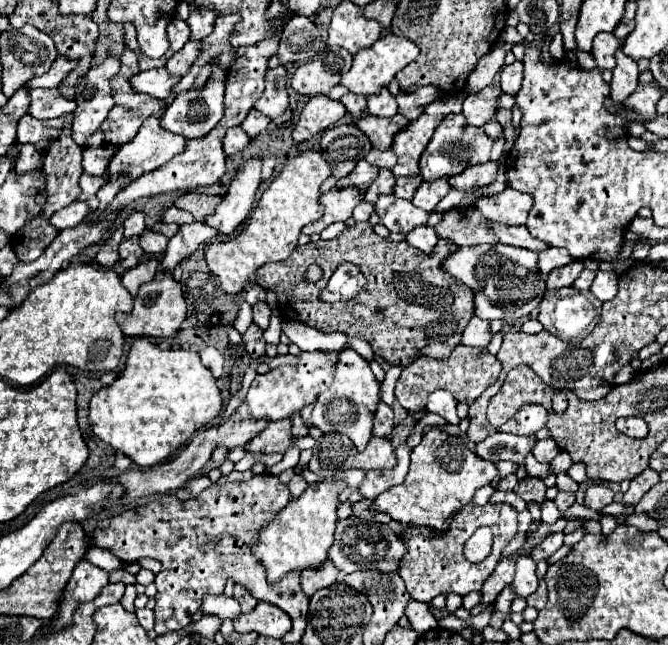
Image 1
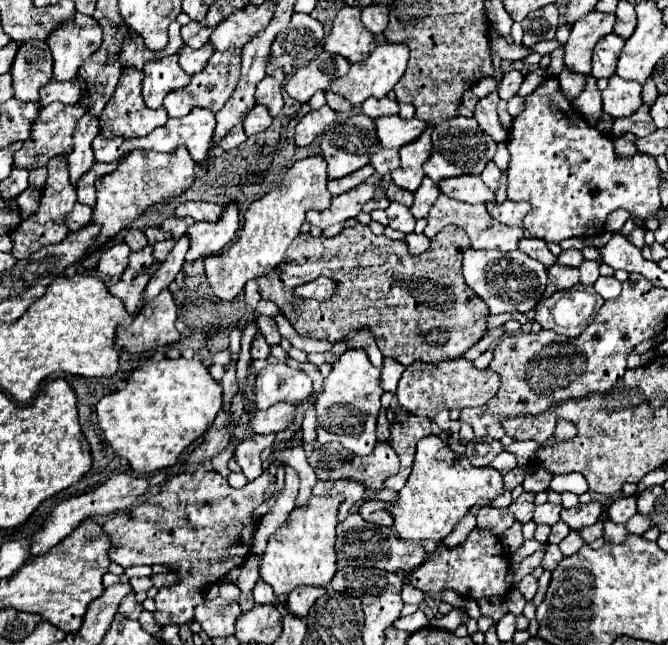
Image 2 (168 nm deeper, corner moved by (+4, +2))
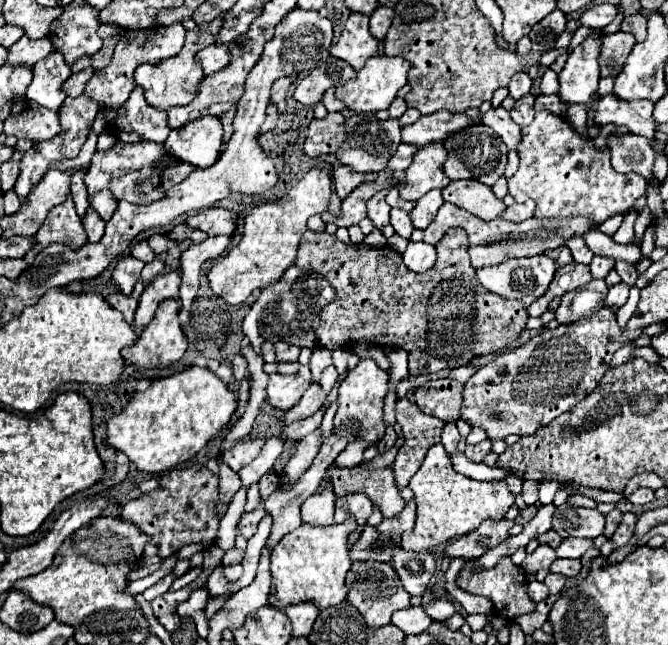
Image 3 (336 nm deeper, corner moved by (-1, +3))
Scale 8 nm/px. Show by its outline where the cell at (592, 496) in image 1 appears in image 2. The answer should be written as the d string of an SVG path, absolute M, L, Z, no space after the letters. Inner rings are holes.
M589 503L589 505L577 505L573 509L563 509L561 511L561 521L569 525L569 529L577 531L583 527L593 525L599 519L601 513L601 505L599 503Z

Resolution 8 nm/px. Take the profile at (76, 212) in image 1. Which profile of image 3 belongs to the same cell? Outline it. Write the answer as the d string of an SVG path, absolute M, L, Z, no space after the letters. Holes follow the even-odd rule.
M88 208L84 218L82 218L82 224L84 224L84 230L88 234L88 242L98 242L104 234L104 220L96 214L94 208Z

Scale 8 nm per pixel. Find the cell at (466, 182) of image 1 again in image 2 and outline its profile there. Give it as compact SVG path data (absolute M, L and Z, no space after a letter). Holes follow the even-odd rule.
M459 175L459 179L443 179L437 185L443 195L463 203L495 203L493 191L479 175Z

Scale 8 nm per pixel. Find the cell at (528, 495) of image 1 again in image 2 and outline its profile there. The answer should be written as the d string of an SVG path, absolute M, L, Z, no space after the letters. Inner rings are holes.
M525 491L525 493L521 493L521 497L519 497L517 501L513 501L513 503L509 505L511 513L515 515L515 519L517 519L519 523L527 523L527 521L531 521L533 511L535 511L535 503L533 503L533 499L535 499L535 495Z

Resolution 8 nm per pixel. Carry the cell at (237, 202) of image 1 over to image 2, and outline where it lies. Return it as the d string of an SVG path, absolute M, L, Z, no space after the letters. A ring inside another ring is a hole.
M235 203L227 205L219 223L195 223L187 229L191 239L191 247L187 251L185 263L193 263L197 259L205 259L209 255L219 253L225 245L229 245L239 229L239 209Z

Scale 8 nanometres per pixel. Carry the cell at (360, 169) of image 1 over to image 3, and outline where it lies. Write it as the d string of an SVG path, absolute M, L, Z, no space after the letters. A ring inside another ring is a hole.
M338 166L338 170L334 168L332 182L334 182L334 190L338 190L338 196L346 198L356 186L360 186L362 182L372 182L372 180L376 180L376 176L378 174L374 174L374 172L356 174L354 170L348 170L346 166Z

